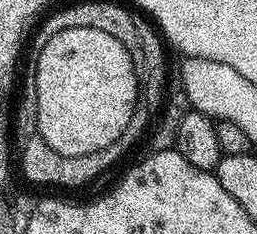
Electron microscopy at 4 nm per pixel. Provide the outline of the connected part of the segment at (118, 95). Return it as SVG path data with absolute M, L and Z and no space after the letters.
M66 27L43 42L36 57L36 129L35 132L58 155L90 155L110 147L125 136L138 108L136 67L126 47L98 27Z

